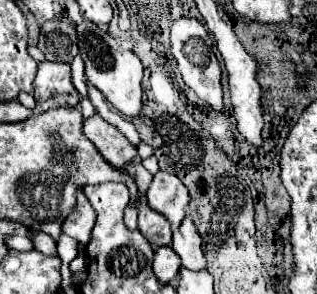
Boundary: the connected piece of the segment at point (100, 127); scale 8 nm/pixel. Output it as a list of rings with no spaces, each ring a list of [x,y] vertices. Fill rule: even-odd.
[[[99,113],[83,119],[83,133],[99,149],[103,159],[115,167],[123,169],[137,155],[137,147],[133,147],[127,137],[115,125],[107,123]]]

